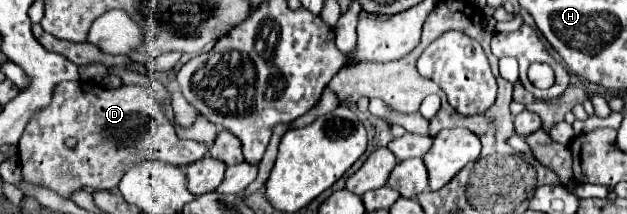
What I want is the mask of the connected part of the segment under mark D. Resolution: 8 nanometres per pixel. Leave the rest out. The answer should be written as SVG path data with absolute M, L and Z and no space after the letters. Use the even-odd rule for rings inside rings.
M84 80L60 82L54 88L52 104L32 116L18 142L24 182L50 188L62 198L70 198L84 186L110 190L118 186L130 168L144 160L188 166L204 158L206 152L206 144L180 140L176 136L174 126L156 102L152 90L138 84L110 90ZM68 138L76 138L74 148L66 146Z

